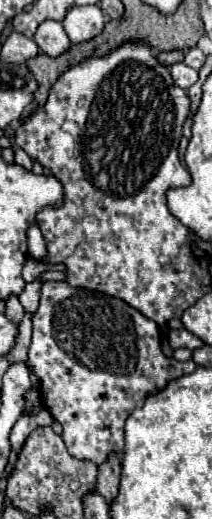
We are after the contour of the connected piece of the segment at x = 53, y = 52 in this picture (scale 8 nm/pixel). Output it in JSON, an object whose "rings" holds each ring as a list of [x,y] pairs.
{"rings":[[[58,21],[40,23],[40,27],[36,29],[36,35],[34,35],[34,41],[50,57],[58,57],[60,53],[64,53],[70,47],[70,39],[68,39],[62,23],[58,23]]]}

